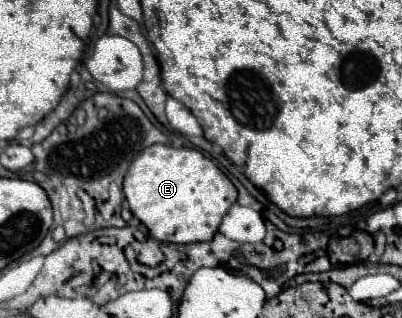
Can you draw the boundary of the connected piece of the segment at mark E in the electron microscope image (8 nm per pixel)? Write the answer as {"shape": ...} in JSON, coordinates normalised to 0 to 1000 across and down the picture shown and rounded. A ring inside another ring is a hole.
{"shape":[[[388,450],[363,462],[323,519],[308,557],[308,619],[323,645],[323,664],[348,701],[368,714],[378,752],[403,764],[488,764],[527,758],[542,708],[577,638],[587,638],[592,601],[577,569],[493,469],[438,469],[425,456]]]}

